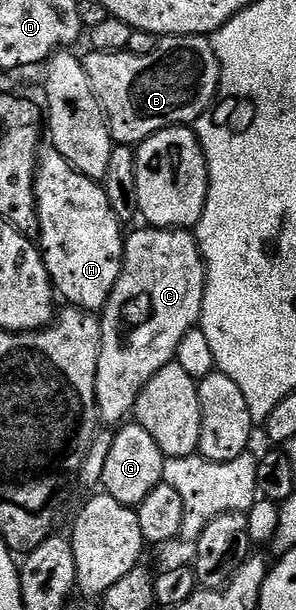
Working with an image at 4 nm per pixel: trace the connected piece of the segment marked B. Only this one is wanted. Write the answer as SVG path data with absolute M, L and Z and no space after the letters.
M166 36L158 43L156 53L152 56L131 54L127 50L93 50L90 53L83 60L87 78L95 90L97 101L105 110L109 131L113 133L117 144L137 146L164 128L196 125L197 119L217 99L217 90L221 87L219 58L215 58L213 41L209 36Z

